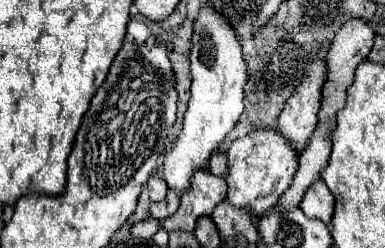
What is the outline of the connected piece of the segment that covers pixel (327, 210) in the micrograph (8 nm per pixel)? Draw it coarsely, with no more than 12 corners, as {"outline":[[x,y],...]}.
{"outline":[[319,179],[299,207],[307,217],[329,223],[333,195]]}

